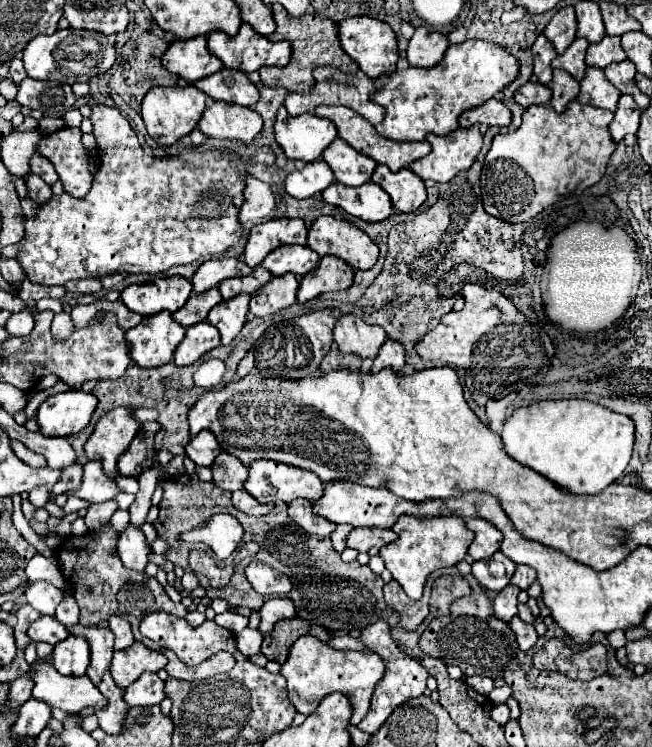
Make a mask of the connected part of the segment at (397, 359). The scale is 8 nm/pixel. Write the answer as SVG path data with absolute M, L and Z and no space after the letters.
M387 340L387 342L381 346L377 358L373 360L371 372L377 374L377 372L383 370L383 368L391 368L391 370L397 374L397 372L401 372L403 364L405 364L405 348L403 348L399 342L395 342L395 340Z

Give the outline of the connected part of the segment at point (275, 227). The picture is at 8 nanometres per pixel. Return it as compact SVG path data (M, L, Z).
M277 218L265 224L253 226L245 244L245 262L255 268L263 262L263 258L279 246L285 244L305 244L307 228L303 220Z

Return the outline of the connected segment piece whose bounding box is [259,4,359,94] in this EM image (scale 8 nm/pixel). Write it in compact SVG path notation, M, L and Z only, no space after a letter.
M273 4L271 12L273 12L273 18L275 18L277 30L269 38L285 38L285 40L291 42L291 62L283 68L261 68L259 74L261 74L261 82L265 86L271 86L271 88L281 86L289 92L303 94L303 92L311 90L311 84L315 82L311 72L317 66L333 66L333 68L339 68L347 74L355 74L359 70L359 66L341 48L339 26L337 26L335 20L317 16L317 14L305 14L305 16L293 18L293 16L287 14L287 10L281 4Z

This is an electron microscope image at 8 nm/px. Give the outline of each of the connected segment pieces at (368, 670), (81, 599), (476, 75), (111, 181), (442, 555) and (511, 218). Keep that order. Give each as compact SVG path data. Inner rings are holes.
M301 636L291 648L287 662L281 668L281 674L287 680L287 692L291 704L297 708L297 712L309 716L317 710L319 702L333 692L345 694L353 704L353 718L351 724L359 724L369 706L371 706L371 694L377 686L377 682L383 678L385 662L375 652L351 652L351 650L335 650L329 644L321 642L313 636Z
M101 528L99 532L87 534L87 536L69 536L63 540L57 556L61 564L61 572L67 582L73 584L73 596L81 610L81 624L93 626L103 620L109 620L109 616L127 616L131 622L135 641L148 645L149 640L139 631L141 618L151 614L153 610L167 610L175 616L185 616L187 608L183 604L171 602L171 598L165 594L165 588L147 574L139 574L135 570L123 568L119 556L115 554L115 530L113 528ZM173 606L173 608L163 608Z
M465 40L447 48L445 58L429 70L407 68L397 70L391 76L379 76L375 80L375 92L371 100L385 108L385 118L375 130L387 140L425 140L429 132L447 136L459 128L457 120L465 110L481 106L511 84L519 74L519 62L501 48L483 40Z
M93 106L91 110L99 170L85 198L79 200L63 192L39 206L37 218L25 220L25 236L19 242L21 252L17 260L31 282L53 286L77 278L103 278L115 272L157 274L171 266L219 256L241 238L241 224L237 216L243 206L243 180L247 176L245 162L225 150L203 152L199 148L189 148L181 156L157 160L143 152L137 134L129 130L129 120L123 118L117 108Z
M401 516L393 532L399 532L399 538L379 550L379 556L385 562L385 568L393 574L393 578L403 586L405 594L411 600L419 600L423 594L423 586L427 582L427 576L439 568L455 566L461 562L467 554L467 548L473 540L471 530L467 530L463 518L455 516L439 516L439 518L413 518L413 516Z
M573 100L563 114L557 114L551 106L527 108L523 114L523 124L513 134L497 134L493 138L491 150L487 152L481 172L481 194L483 194L485 212L509 224L527 222L547 206L559 202L561 198L571 194L581 194L585 188L599 182L605 174L609 156L615 152L615 142L609 134L611 120L613 112L579 104L577 100Z

